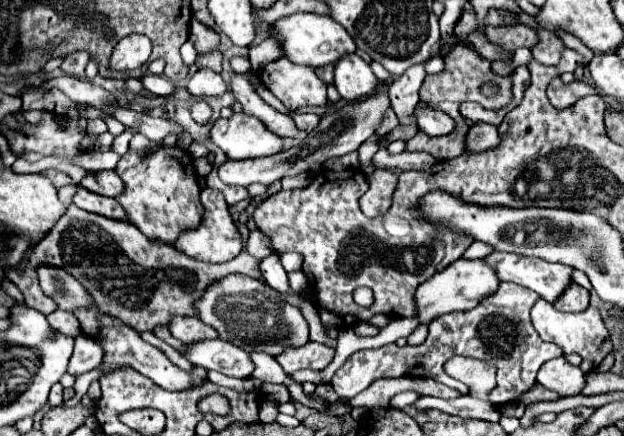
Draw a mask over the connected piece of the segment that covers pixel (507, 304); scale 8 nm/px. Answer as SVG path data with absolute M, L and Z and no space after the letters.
M501 282L499 290L491 296L487 296L479 306L475 306L473 310L467 310L467 312L451 312L451 314L443 314L441 318L433 320L429 324L429 336L427 340L421 344L421 346L403 346L399 348L397 344L385 344L381 348L375 348L375 350L359 350L357 354L349 356L347 362L335 372L331 384L333 384L333 390L341 396L341 398L353 398L357 396L359 392L363 392L365 388L369 388L375 380L379 378L399 378L399 376L423 376L423 378L435 378L437 382L443 382L445 386L449 388L455 388L459 394L469 394L469 388L451 378L447 372L445 372L445 362L453 356L467 356L467 358L479 358L479 360L485 360L485 362L491 362L495 368L497 368L497 386L489 392L489 402L495 404L495 406L503 406L503 404L511 404L511 402L517 402L519 396L525 392L525 388L537 384L537 370L547 362L547 360L553 360L557 356L563 354L563 350L559 350L557 346L553 344L545 344L537 330L533 328L531 320L529 320L529 312L533 308L533 304L537 302L539 294L535 292L529 292L527 288L523 286L517 286L513 282Z

